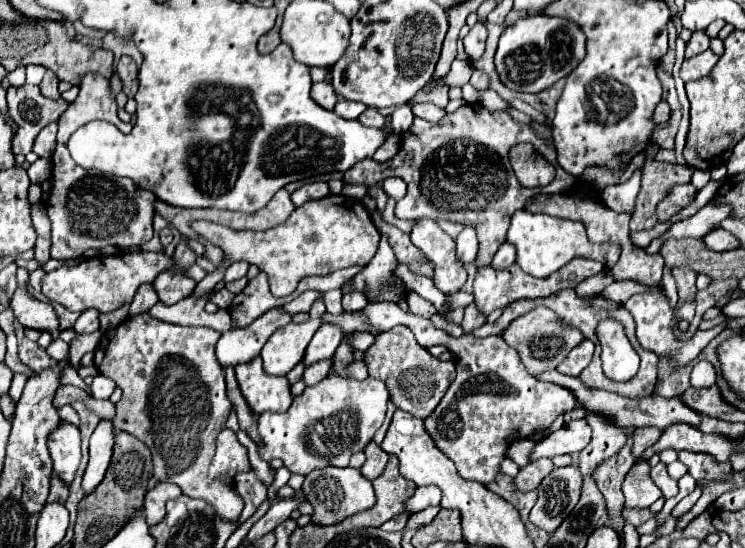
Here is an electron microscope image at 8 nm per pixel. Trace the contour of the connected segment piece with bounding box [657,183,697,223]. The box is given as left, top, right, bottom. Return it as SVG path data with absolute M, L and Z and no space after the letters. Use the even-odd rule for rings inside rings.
M691 183L685 185L675 185L665 197L663 201L659 201L657 205L657 217L661 223L673 219L675 215L679 215L685 207L689 207L695 201L697 189Z

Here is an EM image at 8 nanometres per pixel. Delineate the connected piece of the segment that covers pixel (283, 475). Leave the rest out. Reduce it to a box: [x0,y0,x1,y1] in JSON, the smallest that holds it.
[267,467,290,499]

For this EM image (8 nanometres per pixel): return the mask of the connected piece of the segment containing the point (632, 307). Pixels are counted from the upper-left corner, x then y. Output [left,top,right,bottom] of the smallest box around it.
[625,293,723,365]

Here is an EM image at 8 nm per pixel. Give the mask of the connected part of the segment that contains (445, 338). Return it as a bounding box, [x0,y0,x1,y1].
[361,301,579,485]

